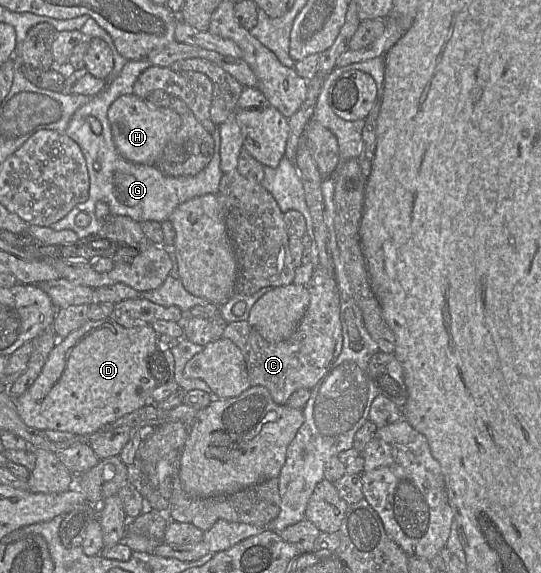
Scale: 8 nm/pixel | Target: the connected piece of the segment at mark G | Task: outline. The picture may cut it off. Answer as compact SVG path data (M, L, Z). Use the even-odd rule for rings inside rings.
M146 60L128 61L120 74L108 81L106 87L72 116L65 134L80 147L86 161L89 175L89 196L86 202L76 205L64 218L52 224L55 231L72 230L80 240L95 236L105 225L106 220L98 219L95 206L98 201L104 201L109 206L109 215L128 216L136 222L146 220L163 222L168 220L172 212L182 203L205 194L217 194L223 177L220 168L220 130L219 126L212 133L214 139L214 154L209 164L193 176L173 177L162 173L156 165L145 165L125 159L117 150L107 117L110 105L120 96L133 94L133 86L139 75L151 67ZM86 213L90 222L86 227L75 223L78 214Z

